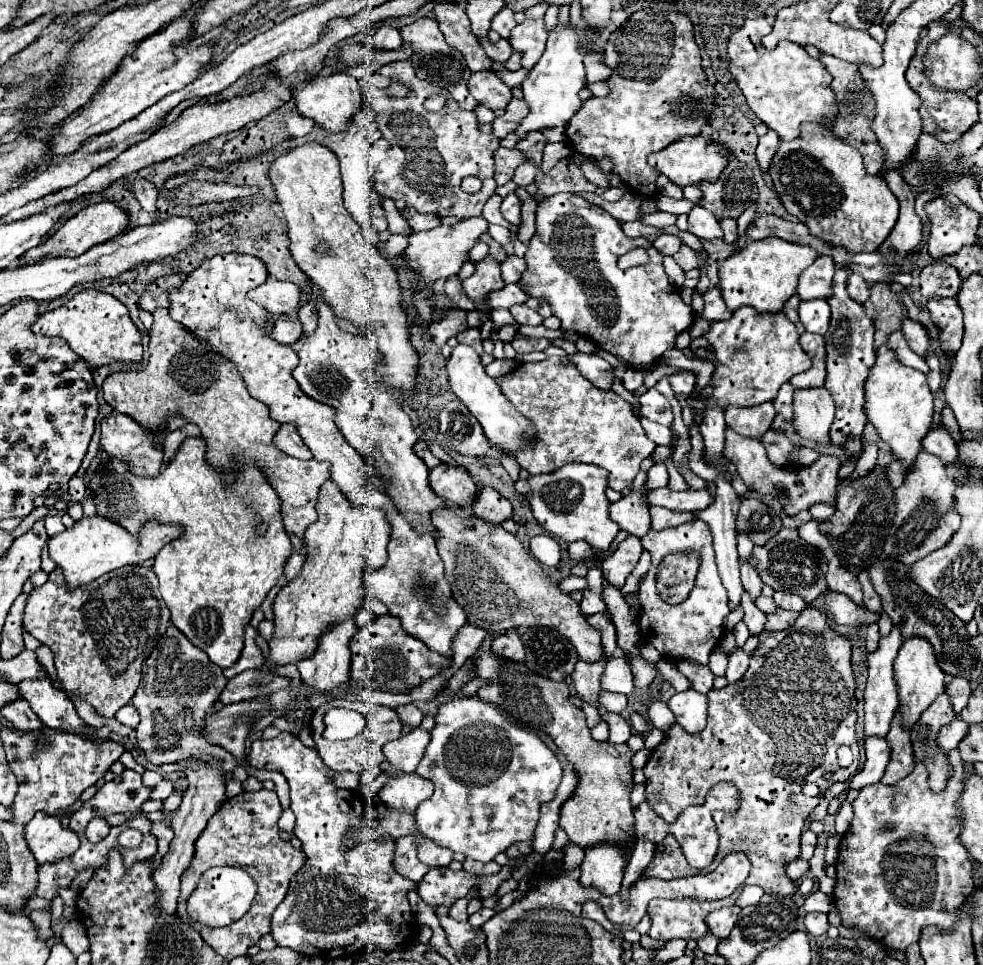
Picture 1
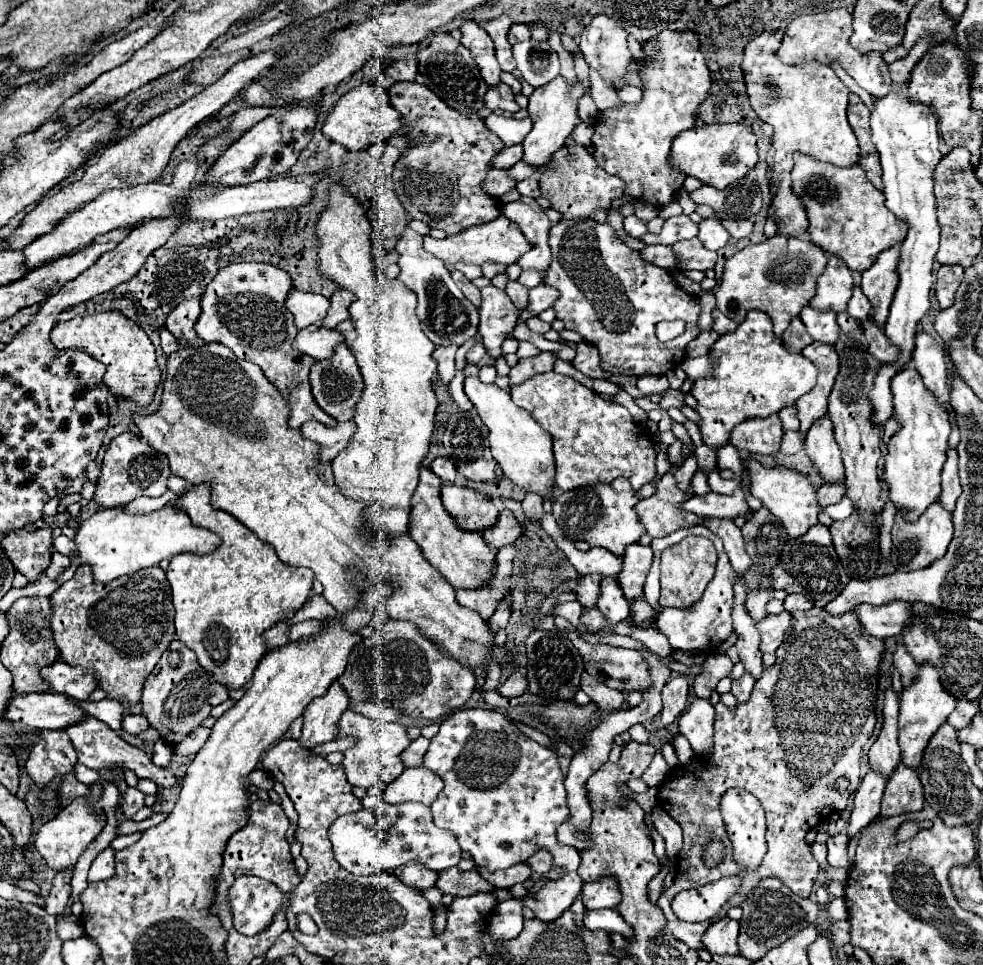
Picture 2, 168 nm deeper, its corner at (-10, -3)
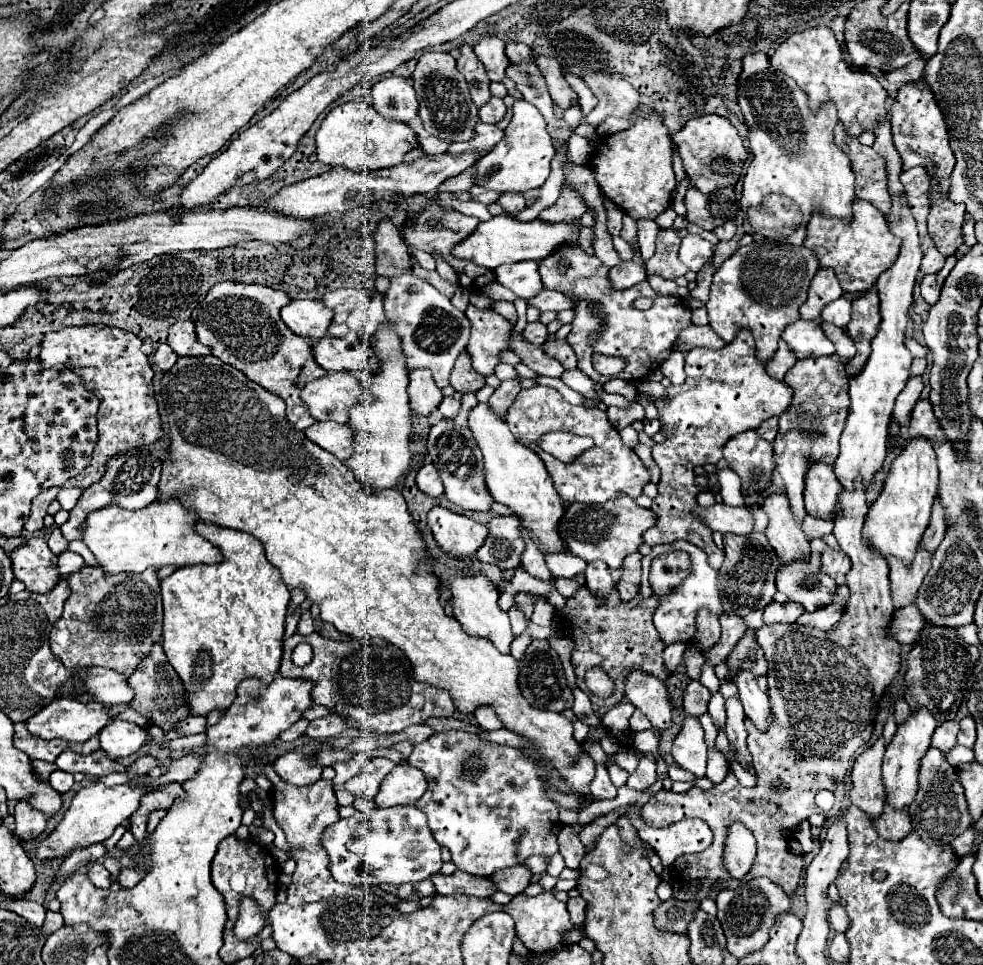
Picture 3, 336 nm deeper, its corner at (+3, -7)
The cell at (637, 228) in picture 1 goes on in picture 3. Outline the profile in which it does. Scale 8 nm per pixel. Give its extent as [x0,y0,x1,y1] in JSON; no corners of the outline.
[603,198,623,236]

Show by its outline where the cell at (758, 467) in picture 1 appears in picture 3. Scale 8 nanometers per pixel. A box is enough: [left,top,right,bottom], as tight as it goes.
[763,496,811,564]

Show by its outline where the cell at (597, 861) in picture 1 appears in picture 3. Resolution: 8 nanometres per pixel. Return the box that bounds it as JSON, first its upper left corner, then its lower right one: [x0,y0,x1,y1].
[567,896,587,926]

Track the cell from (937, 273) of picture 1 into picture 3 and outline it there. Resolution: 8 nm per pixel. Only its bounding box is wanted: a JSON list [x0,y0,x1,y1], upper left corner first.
[921,256,957,304]

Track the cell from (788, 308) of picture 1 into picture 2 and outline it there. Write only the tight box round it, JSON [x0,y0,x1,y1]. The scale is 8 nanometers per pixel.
[782,316,812,352]

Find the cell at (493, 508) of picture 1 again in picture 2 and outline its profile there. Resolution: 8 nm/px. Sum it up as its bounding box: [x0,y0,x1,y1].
[482,510,522,548]

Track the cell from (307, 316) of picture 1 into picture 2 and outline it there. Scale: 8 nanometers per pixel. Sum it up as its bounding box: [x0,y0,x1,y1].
[322,290,354,328]

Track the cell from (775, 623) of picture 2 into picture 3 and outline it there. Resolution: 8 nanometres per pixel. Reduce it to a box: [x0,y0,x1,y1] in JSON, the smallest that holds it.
[725,630,767,680]

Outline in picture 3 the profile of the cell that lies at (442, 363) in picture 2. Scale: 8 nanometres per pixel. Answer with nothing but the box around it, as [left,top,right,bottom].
[409,370,443,416]

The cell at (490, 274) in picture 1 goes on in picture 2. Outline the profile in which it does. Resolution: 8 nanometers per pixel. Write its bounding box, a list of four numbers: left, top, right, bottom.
[478,286,518,358]

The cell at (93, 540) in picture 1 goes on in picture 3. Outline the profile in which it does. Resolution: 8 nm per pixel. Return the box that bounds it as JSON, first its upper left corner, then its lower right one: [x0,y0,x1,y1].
[83,498,223,574]

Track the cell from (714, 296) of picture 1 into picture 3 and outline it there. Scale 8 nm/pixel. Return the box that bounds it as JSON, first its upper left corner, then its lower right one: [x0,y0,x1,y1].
[675,326,725,352]

